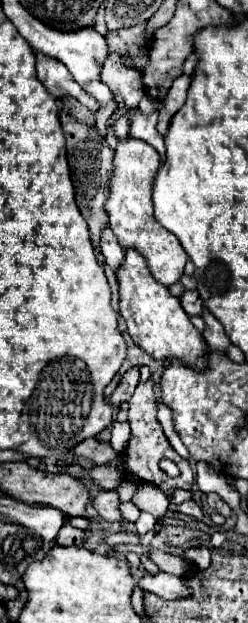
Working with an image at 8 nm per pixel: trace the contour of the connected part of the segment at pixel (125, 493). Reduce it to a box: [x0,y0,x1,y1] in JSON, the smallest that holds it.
[116,478,144,504]

